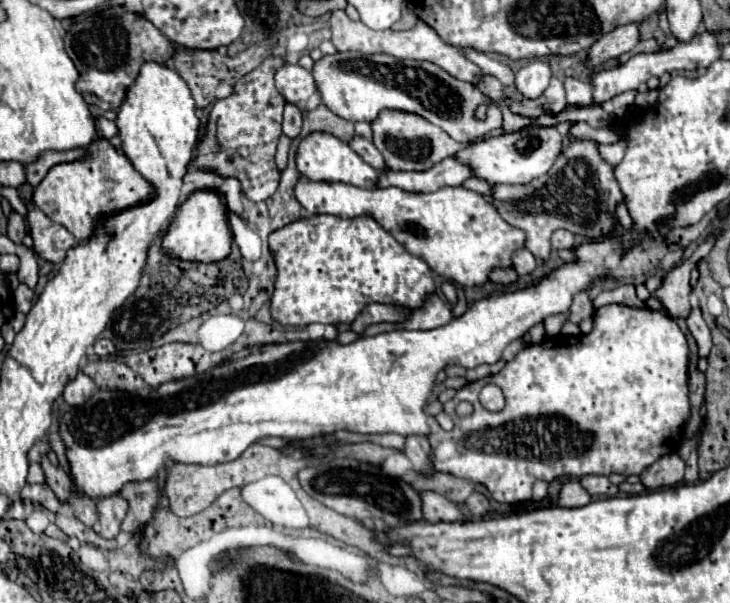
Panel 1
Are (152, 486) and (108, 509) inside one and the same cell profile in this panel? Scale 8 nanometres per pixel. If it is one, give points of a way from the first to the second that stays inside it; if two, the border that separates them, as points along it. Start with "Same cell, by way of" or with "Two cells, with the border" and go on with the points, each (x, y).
Two cells, with the border (118, 494), (120, 495), (120, 497), (123, 497), (128, 502), (129, 505), (127, 515), (125, 516), (125, 519), (122, 521), (121, 529)

